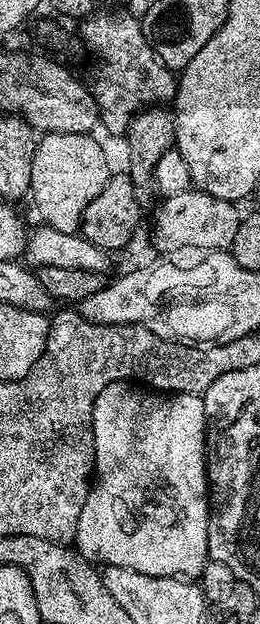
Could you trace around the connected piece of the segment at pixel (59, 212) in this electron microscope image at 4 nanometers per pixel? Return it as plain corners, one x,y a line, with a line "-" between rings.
49,132
38,137
33,154
29,200
41,215
47,216
46,227
62,232
79,232
85,206
101,194
113,168
107,165
107,152
95,141
94,135

